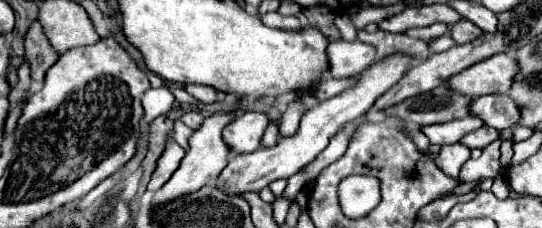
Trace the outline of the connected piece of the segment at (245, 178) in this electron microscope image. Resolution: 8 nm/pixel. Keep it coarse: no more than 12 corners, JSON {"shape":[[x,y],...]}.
{"shape":[[408,55],[310,107],[294,137],[228,159],[226,195],[262,191],[312,163],[406,73]]}

